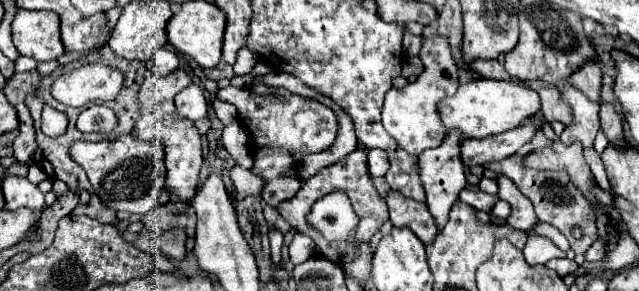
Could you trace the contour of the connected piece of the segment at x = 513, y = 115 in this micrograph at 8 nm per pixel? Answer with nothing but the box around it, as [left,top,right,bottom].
[438,80,540,138]

